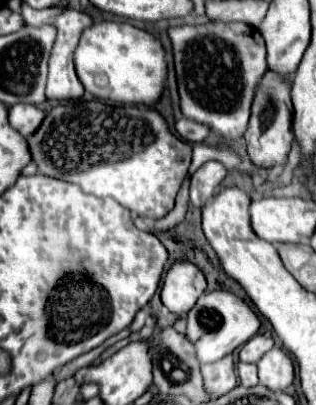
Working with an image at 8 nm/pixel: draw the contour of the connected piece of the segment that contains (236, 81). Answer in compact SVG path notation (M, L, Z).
M207 21L203 25L169 27L167 35L171 39L177 69L177 91L183 117L207 125L211 133L225 143L243 137L255 91L267 71L261 33L245 23Z

